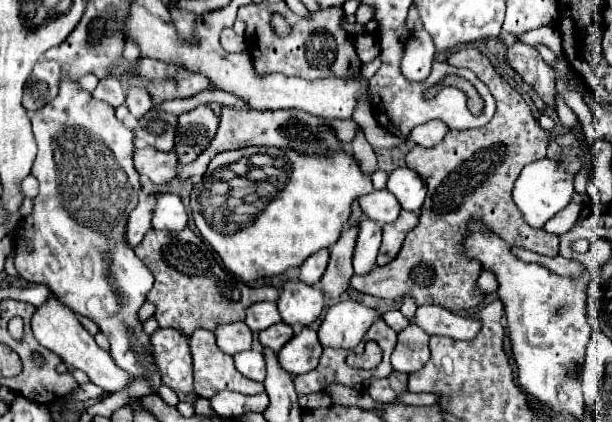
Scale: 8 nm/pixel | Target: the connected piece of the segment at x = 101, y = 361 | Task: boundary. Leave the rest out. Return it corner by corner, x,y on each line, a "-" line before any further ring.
50,294
50,298
42,306
36,308
36,312
32,316
32,332
34,332
34,338
44,348
58,354
64,364
84,370
88,374
88,378
94,384
98,384
100,388
104,388
106,392
116,392
130,384
130,376
114,364
114,360
110,358
110,354
106,350
98,348
98,344
94,342
94,336
90,336
84,330
78,316
66,304
62,304
60,298
54,298
54,294

